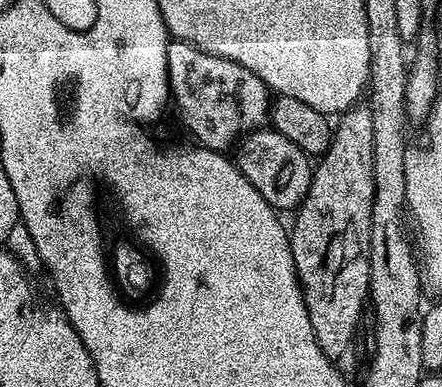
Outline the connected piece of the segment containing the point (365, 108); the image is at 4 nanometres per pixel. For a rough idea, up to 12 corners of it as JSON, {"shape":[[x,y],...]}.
{"shape":[[340,115],[288,230],[320,352],[368,306],[375,137]]}

